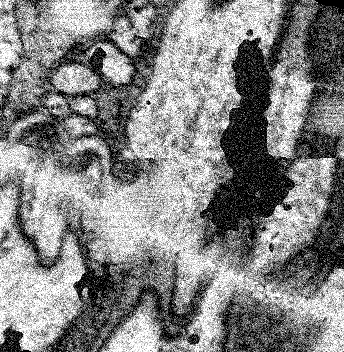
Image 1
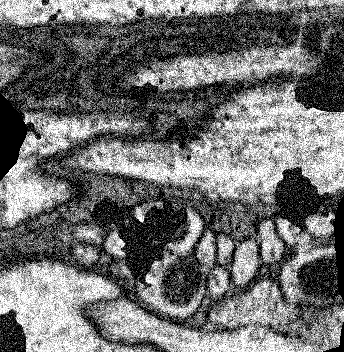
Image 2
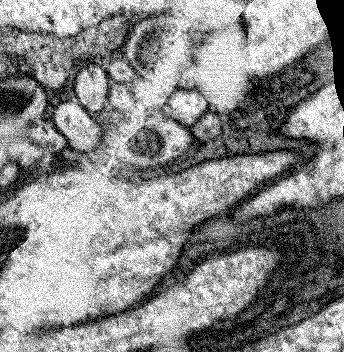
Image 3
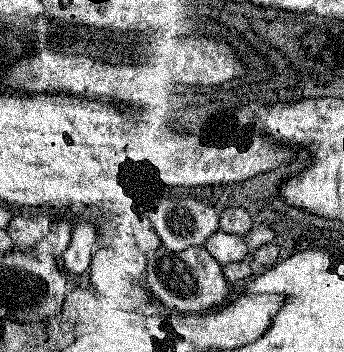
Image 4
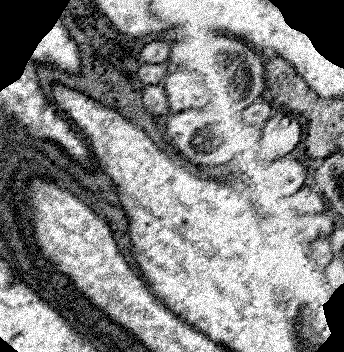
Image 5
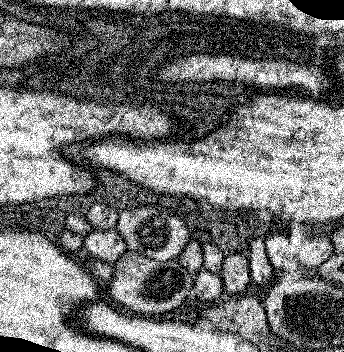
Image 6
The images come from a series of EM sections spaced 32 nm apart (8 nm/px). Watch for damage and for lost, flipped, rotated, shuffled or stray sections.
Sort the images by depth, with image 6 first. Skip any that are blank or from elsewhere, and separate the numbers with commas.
6, 2, 4, 1, 3, 5

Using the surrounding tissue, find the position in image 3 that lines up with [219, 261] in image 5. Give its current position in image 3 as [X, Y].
[86, 251]

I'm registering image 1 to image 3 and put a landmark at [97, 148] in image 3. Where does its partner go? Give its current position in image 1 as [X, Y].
[134, 83]

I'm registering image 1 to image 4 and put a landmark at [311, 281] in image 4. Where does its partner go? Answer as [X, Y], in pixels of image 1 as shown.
[58, 280]

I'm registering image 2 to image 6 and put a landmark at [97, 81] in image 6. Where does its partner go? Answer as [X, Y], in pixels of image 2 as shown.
[83, 91]

